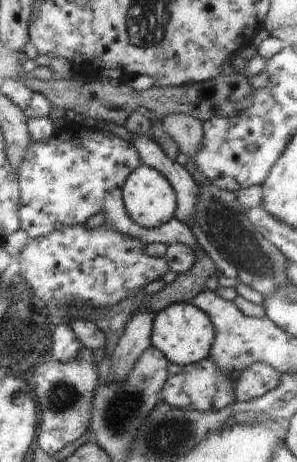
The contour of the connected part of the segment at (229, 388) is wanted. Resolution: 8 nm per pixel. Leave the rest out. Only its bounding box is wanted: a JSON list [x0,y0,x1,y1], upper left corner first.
[160,357,236,411]

